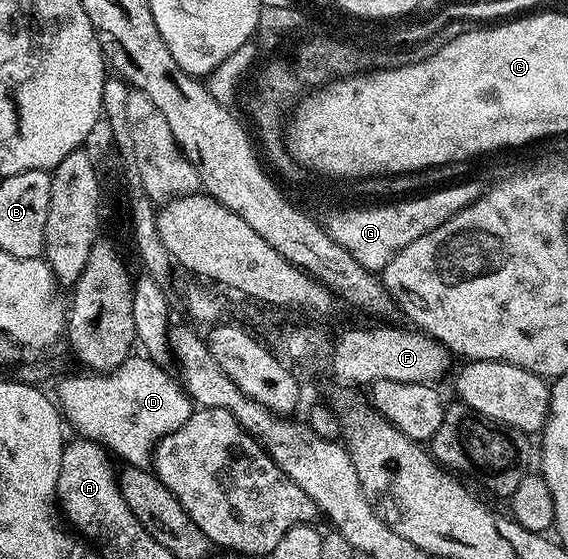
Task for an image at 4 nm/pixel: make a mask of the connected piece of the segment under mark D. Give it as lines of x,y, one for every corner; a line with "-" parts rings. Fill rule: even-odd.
132,354
106,374
64,375
56,383
60,384
53,391
53,399
70,431
72,428
80,437
102,442
112,457
120,456
124,460
124,465
142,468
143,452
154,453
159,440
185,426
193,411
191,397
165,371
154,360

